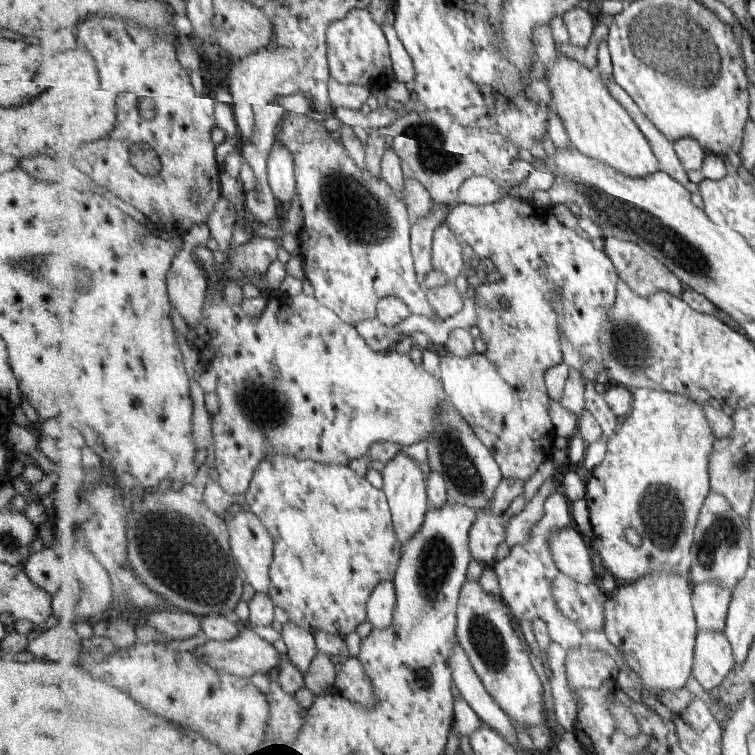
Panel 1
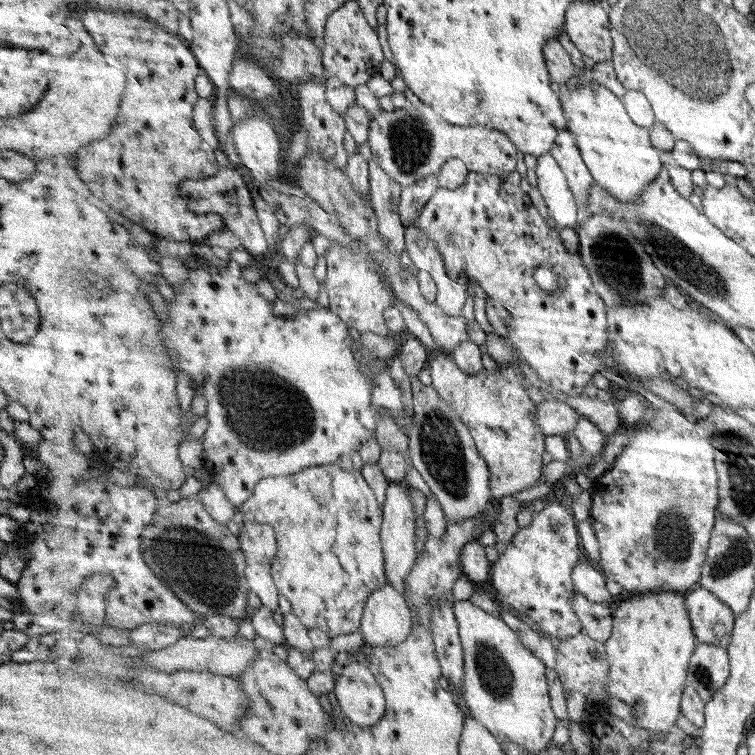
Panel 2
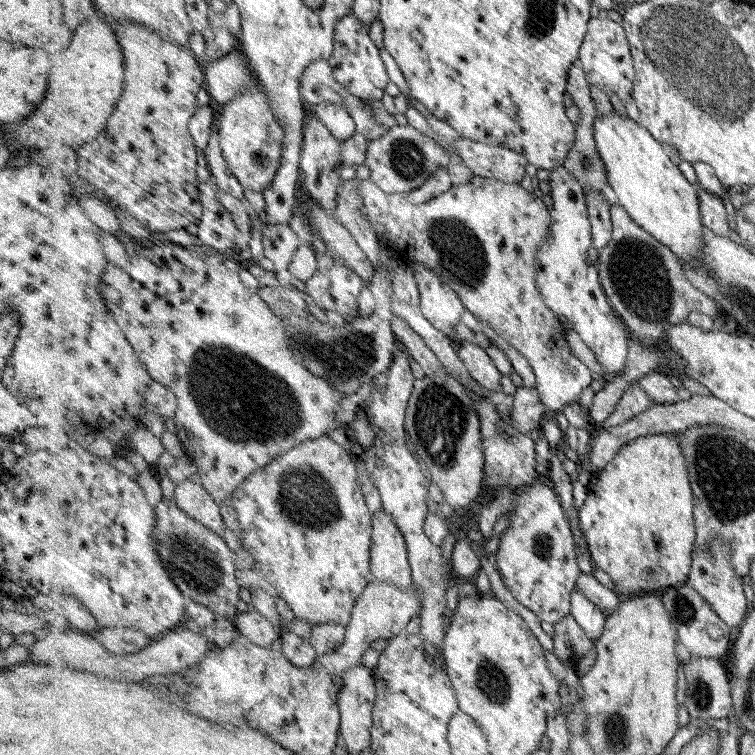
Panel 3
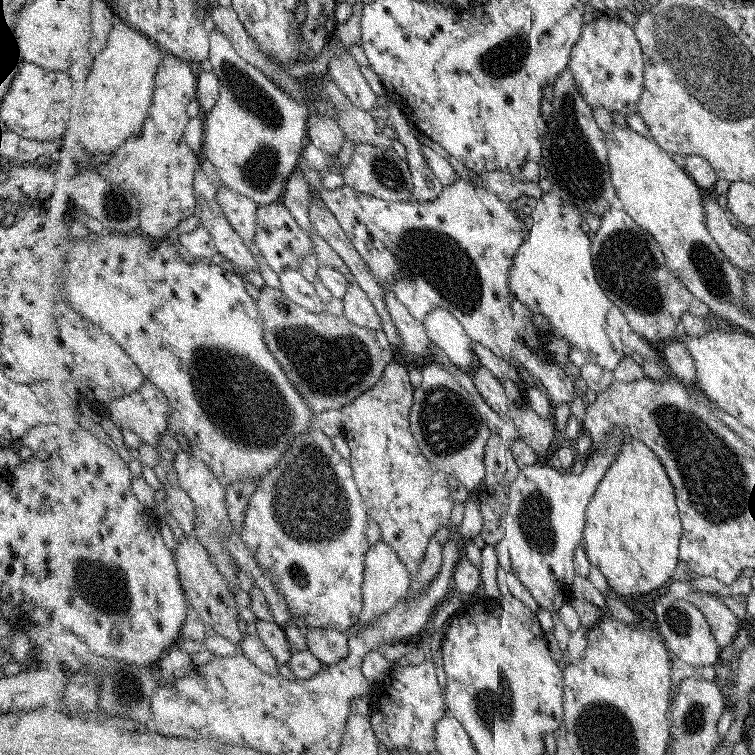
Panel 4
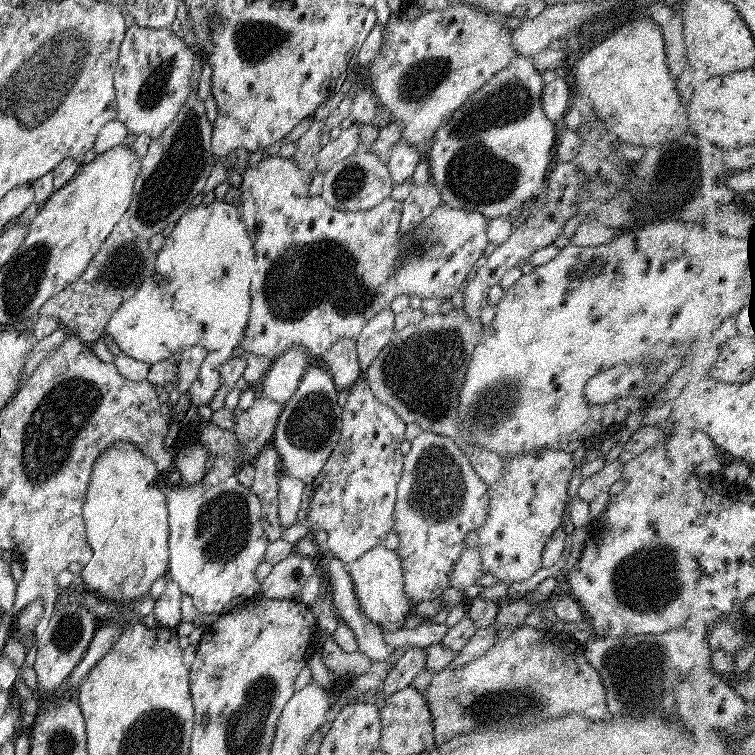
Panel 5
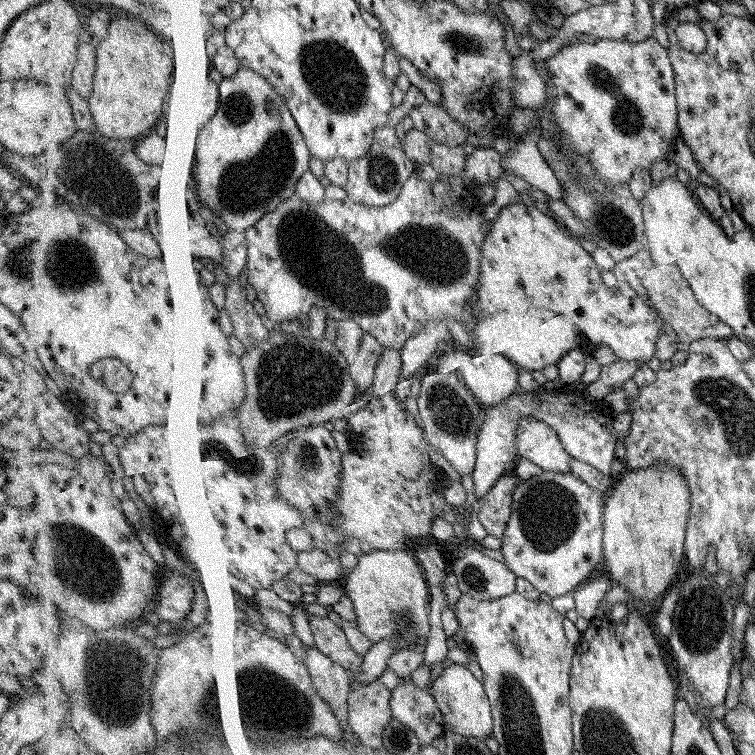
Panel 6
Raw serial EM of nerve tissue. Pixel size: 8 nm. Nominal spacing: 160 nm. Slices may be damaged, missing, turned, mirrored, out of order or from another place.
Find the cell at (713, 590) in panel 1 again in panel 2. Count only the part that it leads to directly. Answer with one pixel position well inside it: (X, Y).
(714, 622)

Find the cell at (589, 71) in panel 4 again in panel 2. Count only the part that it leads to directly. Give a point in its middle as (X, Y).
(588, 23)

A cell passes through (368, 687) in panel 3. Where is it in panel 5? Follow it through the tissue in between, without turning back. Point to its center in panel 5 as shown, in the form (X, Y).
(403, 719)

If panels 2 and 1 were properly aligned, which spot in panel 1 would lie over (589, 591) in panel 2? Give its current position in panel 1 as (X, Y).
(588, 585)

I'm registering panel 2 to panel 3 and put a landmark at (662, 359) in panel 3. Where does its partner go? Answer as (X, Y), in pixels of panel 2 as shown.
(646, 349)

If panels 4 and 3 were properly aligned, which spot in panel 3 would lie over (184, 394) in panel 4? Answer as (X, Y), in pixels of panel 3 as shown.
(180, 391)

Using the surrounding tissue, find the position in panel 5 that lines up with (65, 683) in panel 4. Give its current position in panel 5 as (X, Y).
(689, 668)

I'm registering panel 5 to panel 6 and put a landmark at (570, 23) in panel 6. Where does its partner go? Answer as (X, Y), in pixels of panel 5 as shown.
(192, 19)

